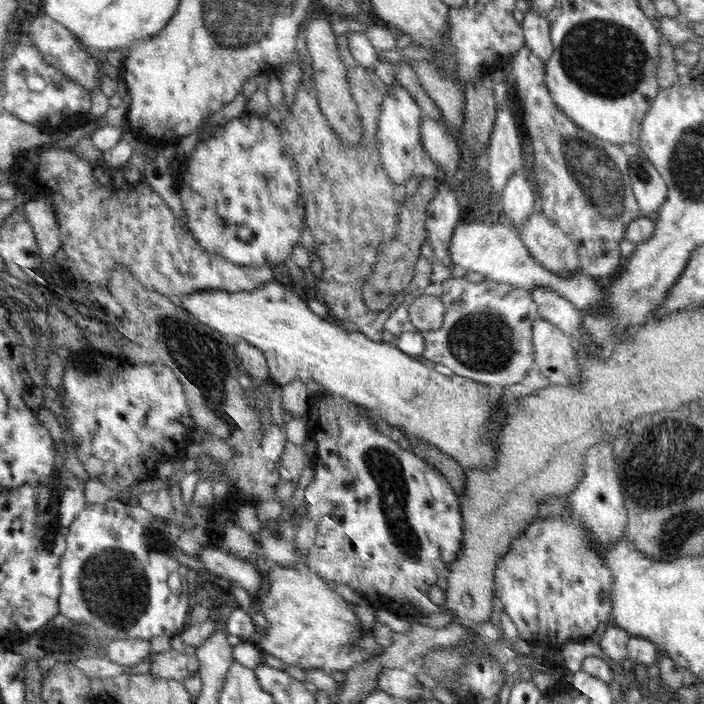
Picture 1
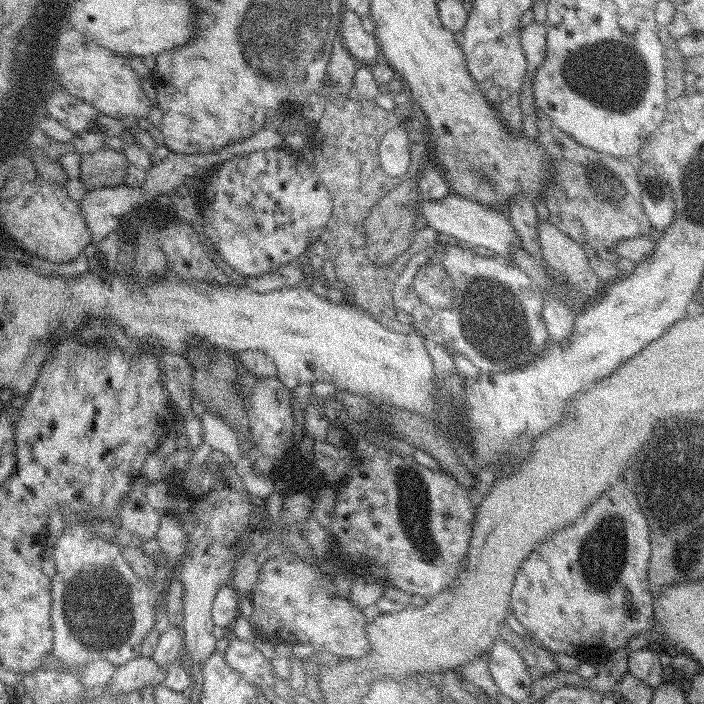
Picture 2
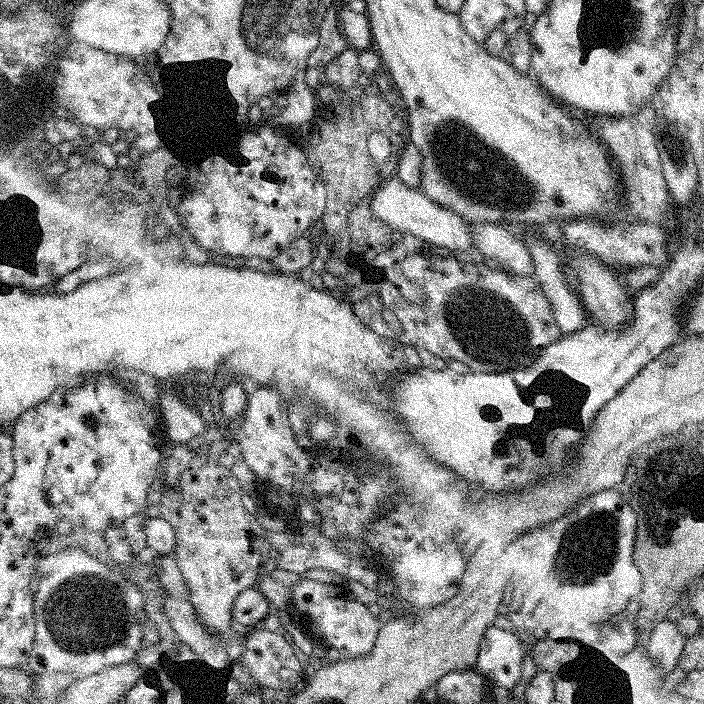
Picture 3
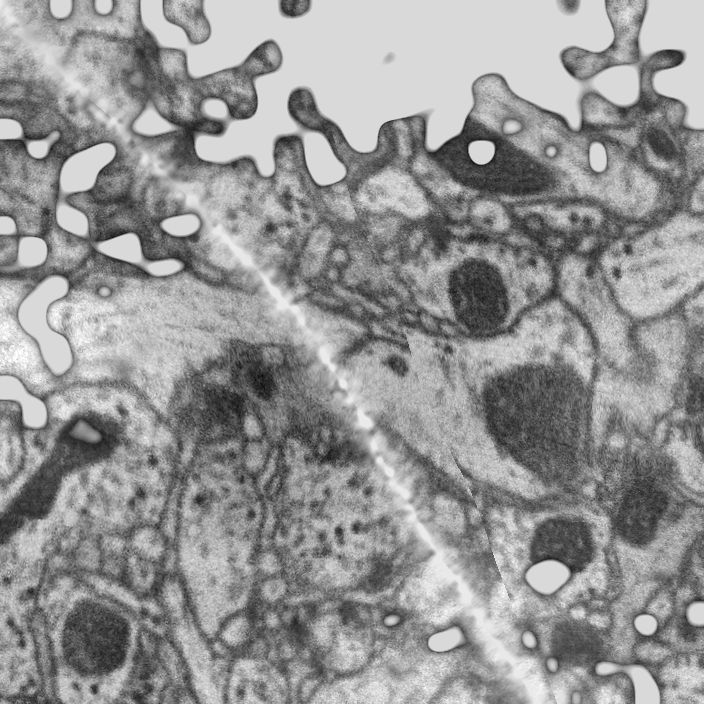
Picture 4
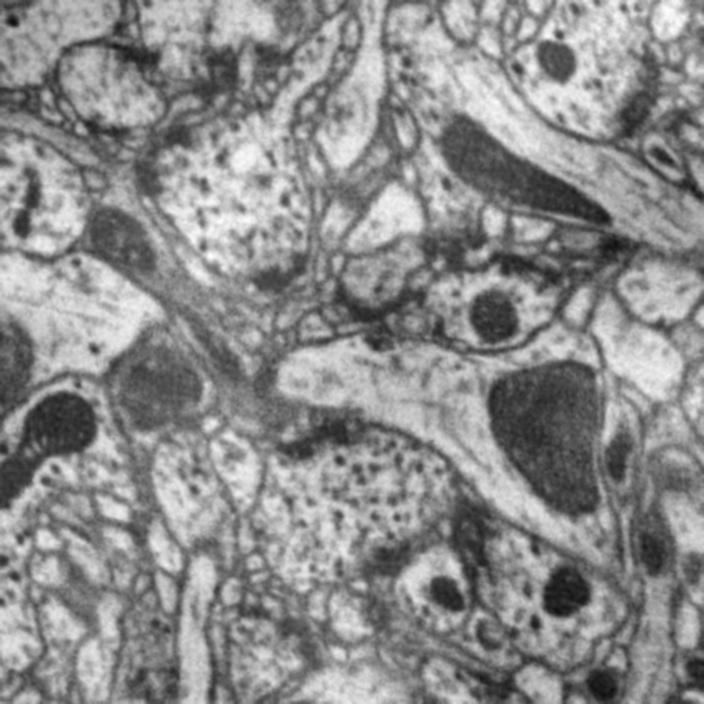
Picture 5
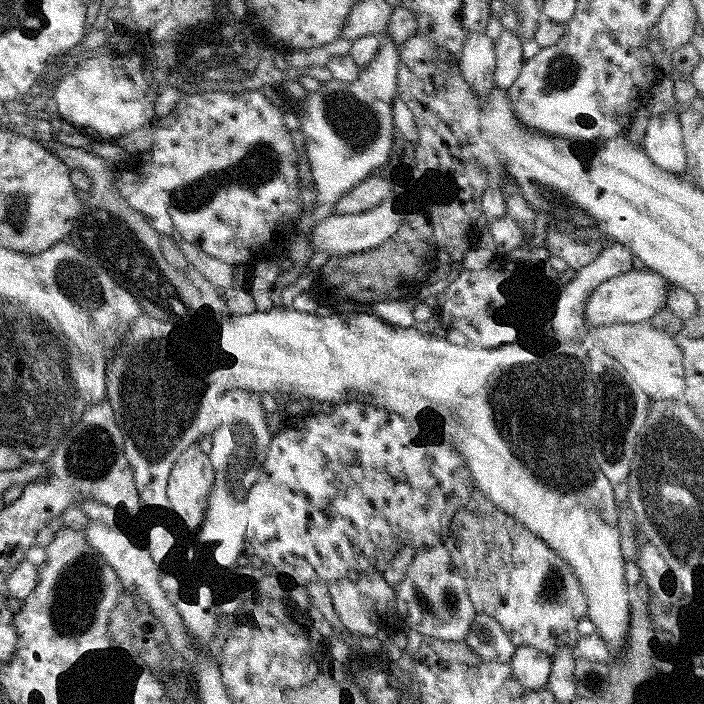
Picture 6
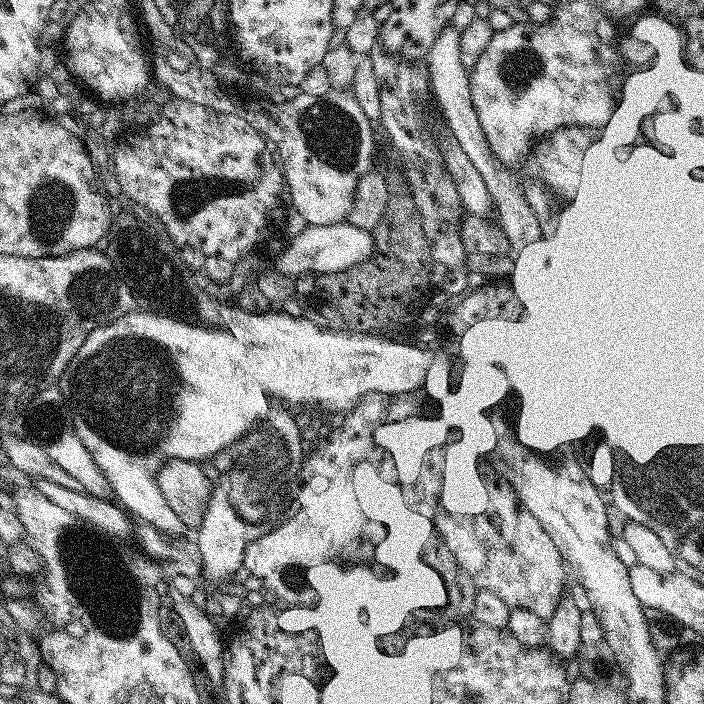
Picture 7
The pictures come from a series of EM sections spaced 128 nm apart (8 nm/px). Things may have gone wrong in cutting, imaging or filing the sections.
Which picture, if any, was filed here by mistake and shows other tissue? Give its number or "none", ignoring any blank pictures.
none

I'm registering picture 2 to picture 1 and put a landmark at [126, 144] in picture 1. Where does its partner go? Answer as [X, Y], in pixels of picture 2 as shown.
[161, 160]

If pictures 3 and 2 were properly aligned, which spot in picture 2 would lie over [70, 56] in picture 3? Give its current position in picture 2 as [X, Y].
[62, 47]

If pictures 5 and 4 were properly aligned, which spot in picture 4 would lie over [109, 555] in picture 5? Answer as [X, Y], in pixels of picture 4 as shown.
[111, 583]

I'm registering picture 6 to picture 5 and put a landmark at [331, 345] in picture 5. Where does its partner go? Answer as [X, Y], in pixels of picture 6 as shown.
[322, 324]

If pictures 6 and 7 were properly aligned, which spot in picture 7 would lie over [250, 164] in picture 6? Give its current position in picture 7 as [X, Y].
[251, 174]

